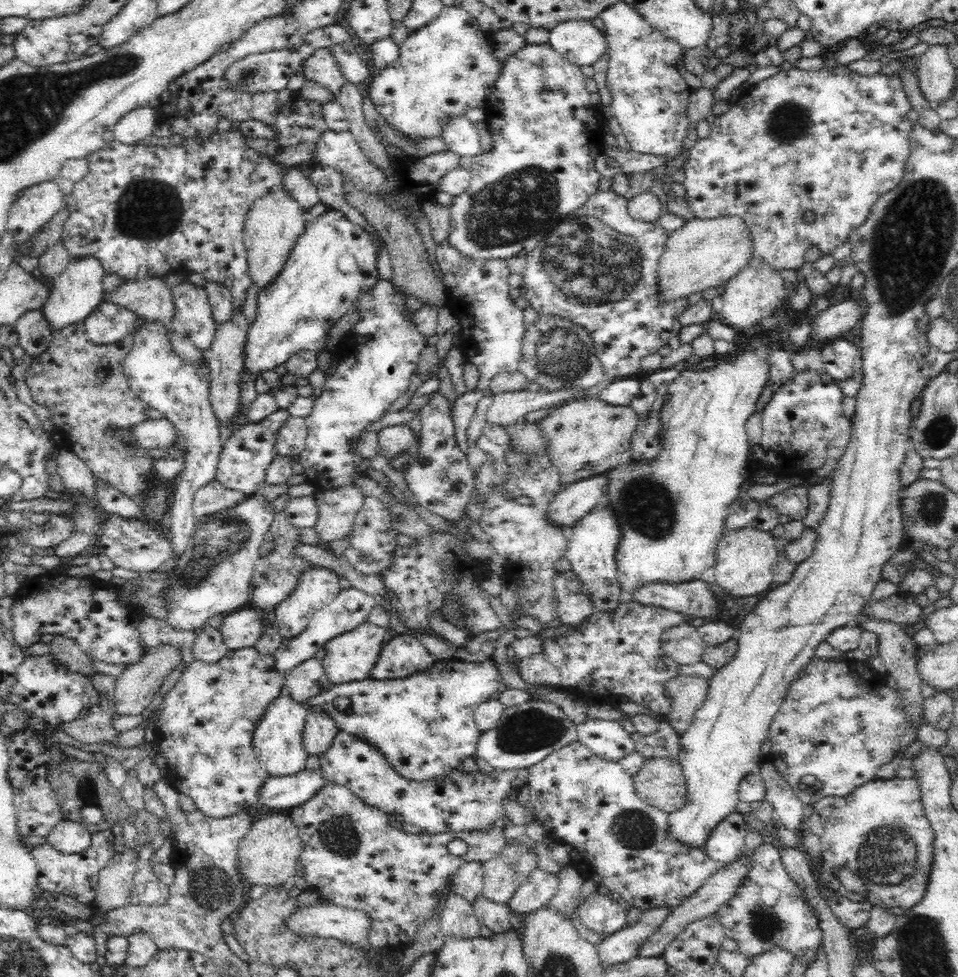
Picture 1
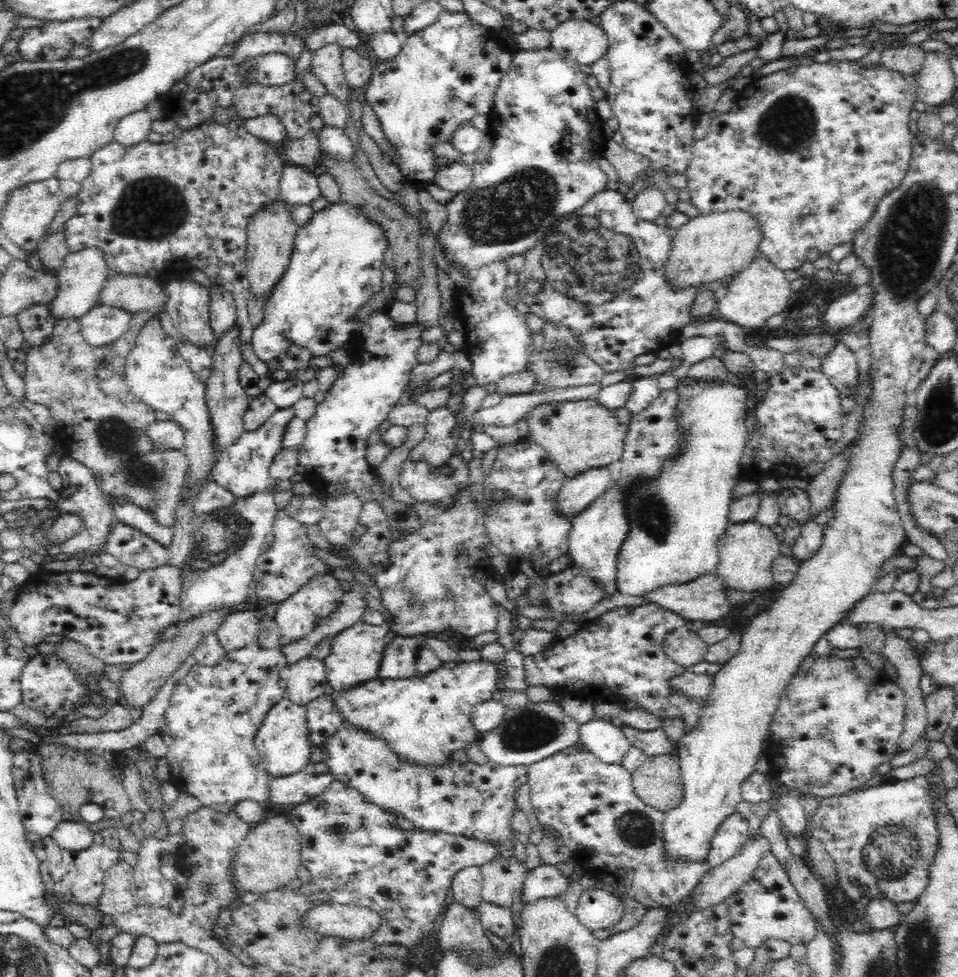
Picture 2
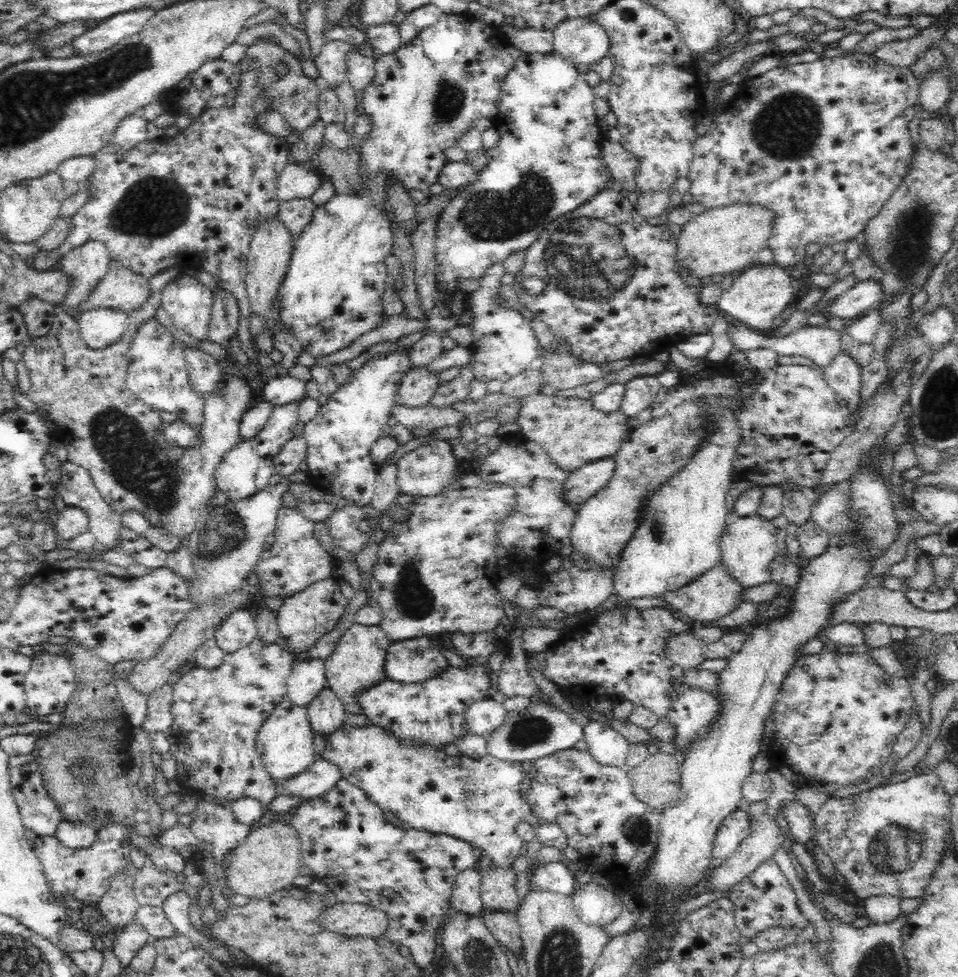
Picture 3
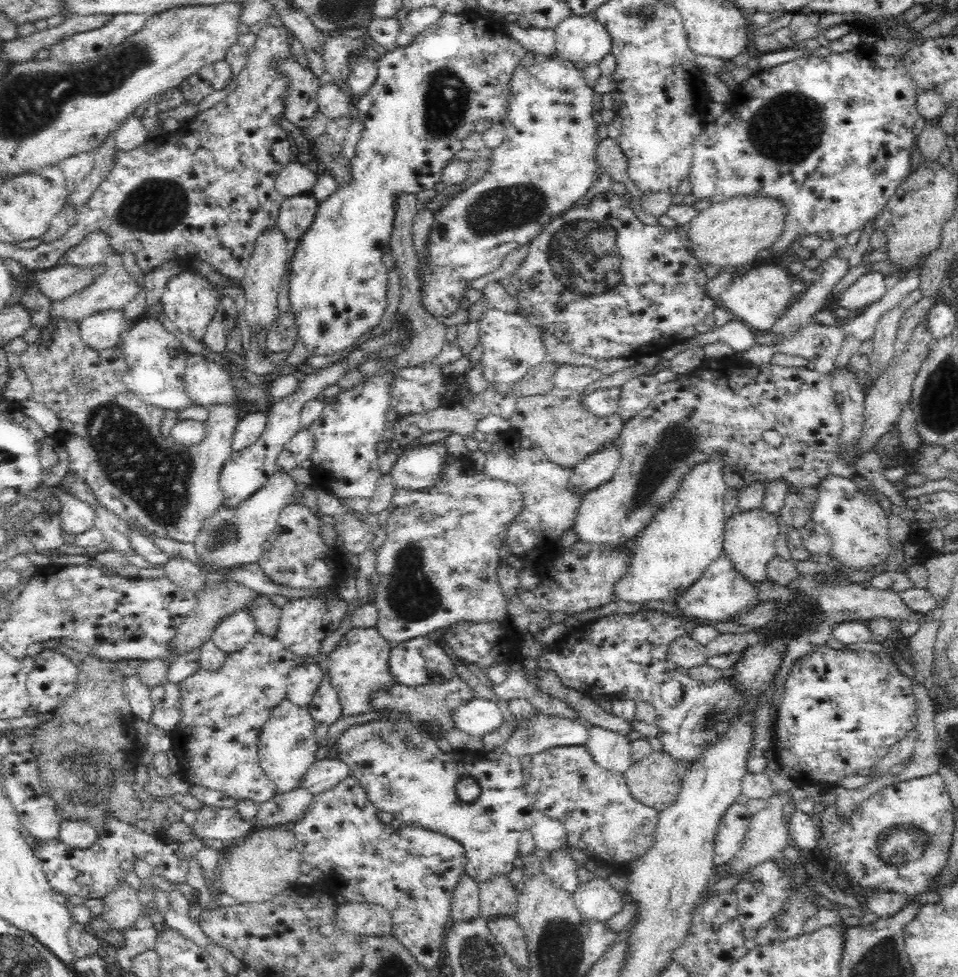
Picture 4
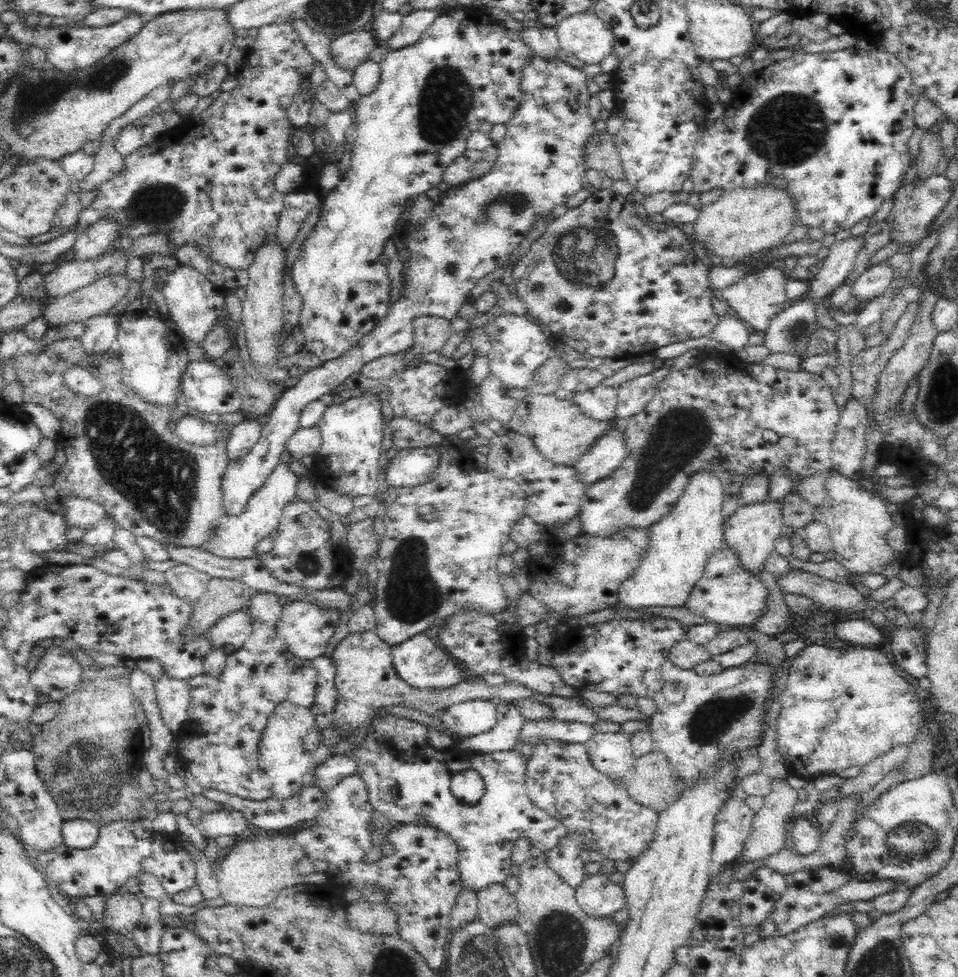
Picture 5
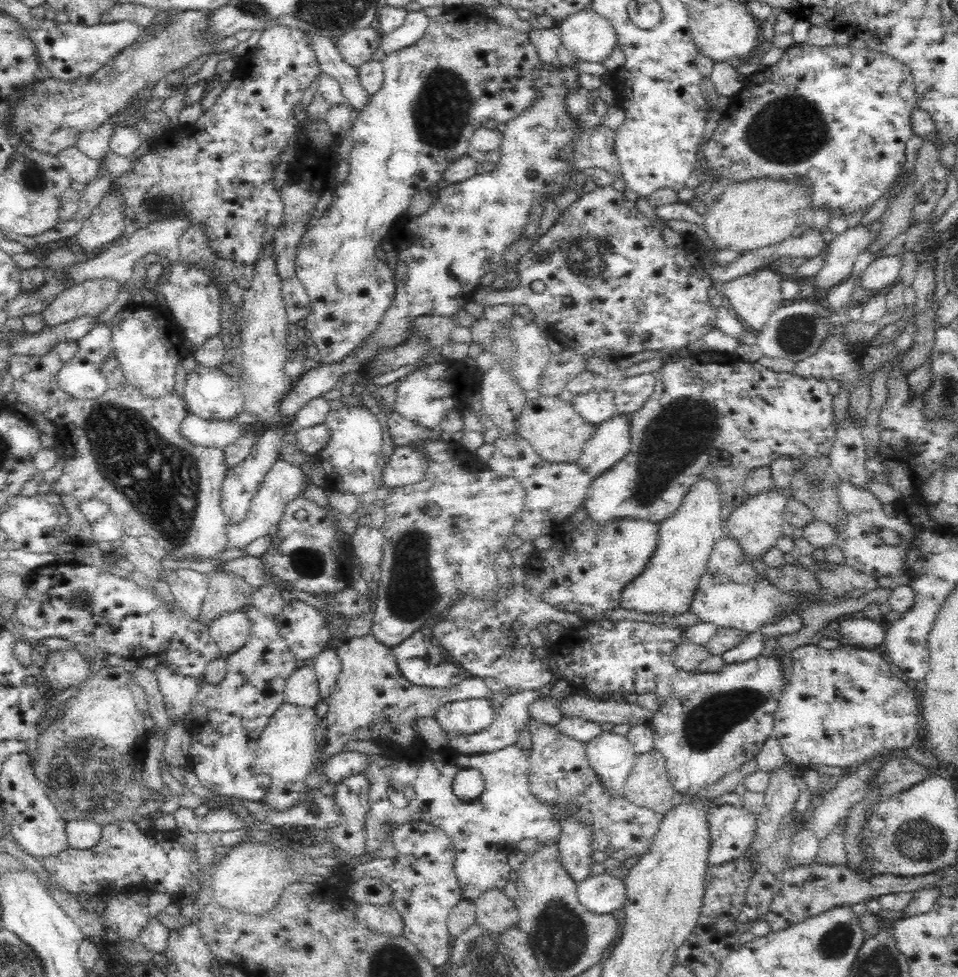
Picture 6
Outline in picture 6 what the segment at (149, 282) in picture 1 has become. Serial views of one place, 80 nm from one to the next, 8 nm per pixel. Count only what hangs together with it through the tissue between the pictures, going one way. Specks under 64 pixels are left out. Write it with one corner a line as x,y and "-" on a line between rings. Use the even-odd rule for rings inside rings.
92,279
65,288
41,312
44,327
52,328
86,315
98,317
116,300
122,285
114,279

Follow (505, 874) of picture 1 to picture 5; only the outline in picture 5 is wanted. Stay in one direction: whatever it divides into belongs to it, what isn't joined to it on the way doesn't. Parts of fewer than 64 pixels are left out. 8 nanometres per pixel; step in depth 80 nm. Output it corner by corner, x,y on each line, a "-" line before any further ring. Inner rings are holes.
488,884
477,890
477,918
488,928
500,926
504,922
517,922
518,905
514,894
508,893
503,884

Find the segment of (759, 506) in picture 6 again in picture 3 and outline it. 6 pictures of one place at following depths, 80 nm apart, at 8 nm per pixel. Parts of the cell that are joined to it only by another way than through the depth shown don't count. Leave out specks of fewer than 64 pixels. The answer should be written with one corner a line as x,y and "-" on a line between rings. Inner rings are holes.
757,512
739,517
726,525
720,538
721,561
735,582
742,584
746,589
772,582
769,568
771,562
778,557
775,541
777,530
770,520

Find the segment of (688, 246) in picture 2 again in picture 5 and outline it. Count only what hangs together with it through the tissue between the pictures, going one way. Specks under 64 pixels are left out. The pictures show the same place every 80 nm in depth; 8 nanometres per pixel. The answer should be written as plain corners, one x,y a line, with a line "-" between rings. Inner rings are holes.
774,186
730,189
716,202
700,209
693,238
704,245
714,261
730,258
738,263
780,245
796,222
796,203
786,189

